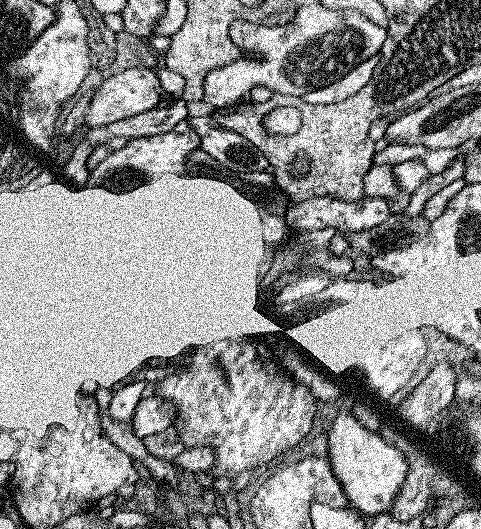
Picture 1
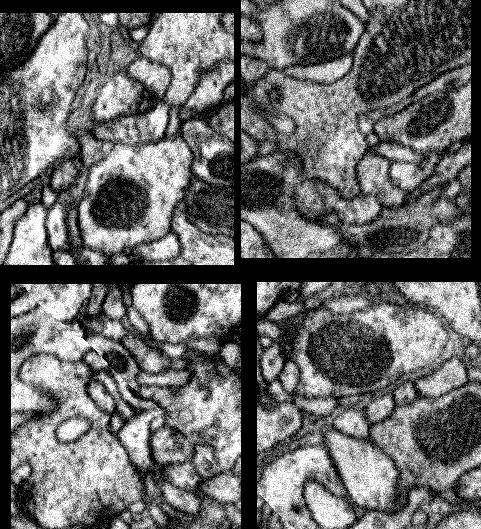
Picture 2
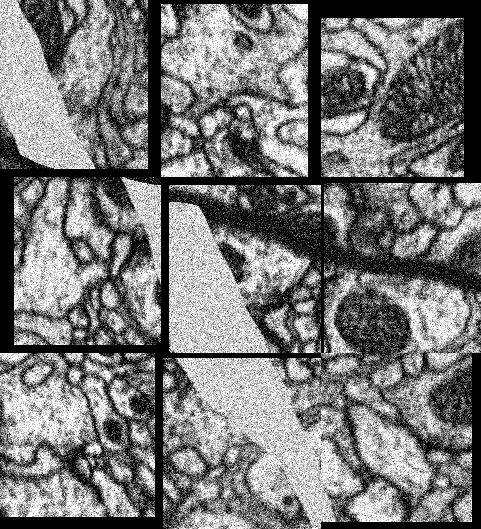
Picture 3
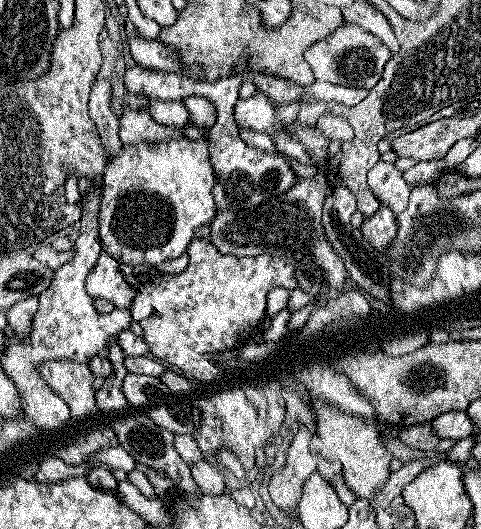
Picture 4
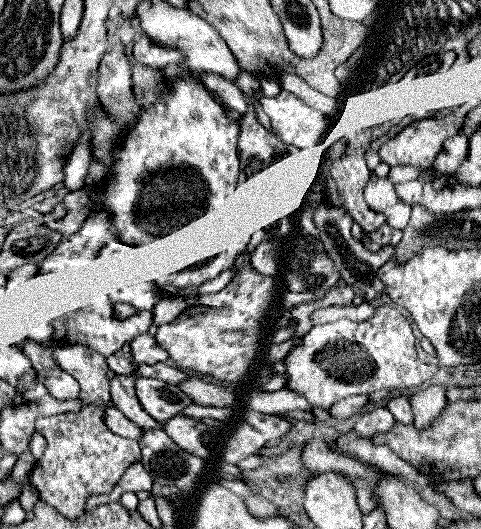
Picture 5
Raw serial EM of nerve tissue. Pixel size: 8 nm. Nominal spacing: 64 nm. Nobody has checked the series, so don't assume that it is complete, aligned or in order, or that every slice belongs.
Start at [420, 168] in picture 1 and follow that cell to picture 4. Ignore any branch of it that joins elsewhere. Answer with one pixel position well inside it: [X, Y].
[424, 171]

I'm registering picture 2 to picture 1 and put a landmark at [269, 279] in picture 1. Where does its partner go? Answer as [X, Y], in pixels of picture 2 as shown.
[300, 290]

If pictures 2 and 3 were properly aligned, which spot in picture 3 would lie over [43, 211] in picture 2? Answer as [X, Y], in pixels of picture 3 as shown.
[60, 189]

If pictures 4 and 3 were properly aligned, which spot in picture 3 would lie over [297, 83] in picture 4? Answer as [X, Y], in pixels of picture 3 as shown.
[286, 105]

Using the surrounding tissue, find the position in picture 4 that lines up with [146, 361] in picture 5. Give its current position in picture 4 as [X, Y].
[133, 358]

